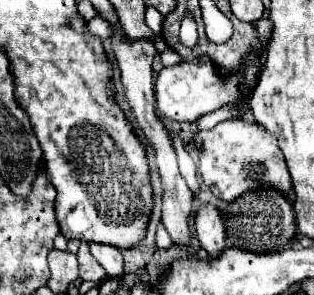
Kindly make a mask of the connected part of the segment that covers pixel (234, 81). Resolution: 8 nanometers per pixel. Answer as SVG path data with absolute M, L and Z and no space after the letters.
M261 18L259 22L255 22L255 30L257 30L257 38L261 44L261 52L259 54L249 52L243 58L241 68L233 74L221 74L221 70L213 64L213 60L209 56L201 56L201 58L195 58L191 62L181 62L181 64L163 68L155 80L157 114L167 116L175 122L195 122L201 116L205 116L217 108L223 108L227 104L235 104L243 94L253 92L255 86L259 84L261 72L265 66L267 44L271 38L271 20Z

